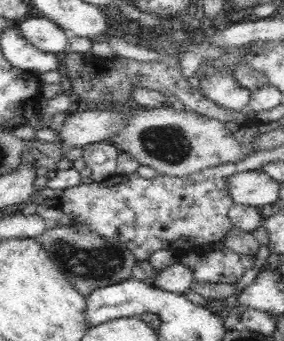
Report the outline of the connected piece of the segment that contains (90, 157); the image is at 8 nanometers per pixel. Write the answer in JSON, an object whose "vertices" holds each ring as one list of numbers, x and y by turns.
{"vertices":[[93,142,83,149,84,161,93,171,92,179,95,182,102,182,105,178,116,174,117,156,120,150,111,142]]}

